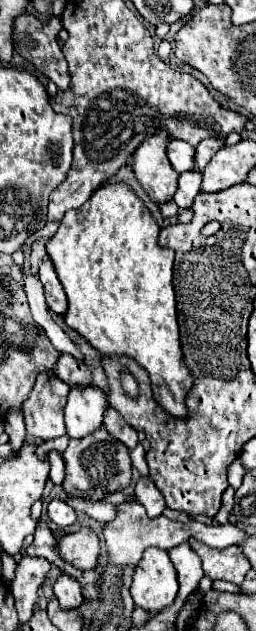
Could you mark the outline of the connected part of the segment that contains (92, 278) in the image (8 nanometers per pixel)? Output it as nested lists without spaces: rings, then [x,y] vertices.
[[[109,183],[105,187],[99,187],[81,209],[65,213],[57,233],[47,241],[47,253],[51,259],[45,257],[39,263],[37,277],[45,287],[45,301],[49,311],[53,311],[55,315],[67,313],[65,323],[81,337],[85,337],[103,357],[127,355],[135,359],[151,379],[155,401],[171,417],[185,419],[187,417],[185,395],[193,385],[193,375],[183,361],[183,351],[179,341],[177,303],[173,291],[175,253],[159,247],[157,235],[159,235],[159,225],[149,213],[149,209],[143,205],[143,201],[137,199],[137,195],[127,185]]]

